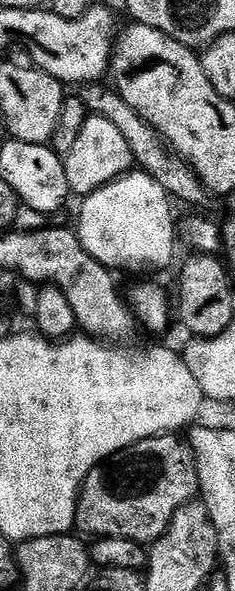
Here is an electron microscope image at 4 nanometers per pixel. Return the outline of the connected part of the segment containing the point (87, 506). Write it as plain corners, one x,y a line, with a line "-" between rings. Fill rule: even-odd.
175,433
155,435
124,451
112,455
106,463
95,467
89,477
83,482
83,490
79,492
79,504
75,514
75,527
83,530
84,536
125,537
134,543
150,545
156,543
165,533
169,521
173,521
173,513
186,503
192,502
200,494
199,474
195,464
195,454
191,452
190,442

